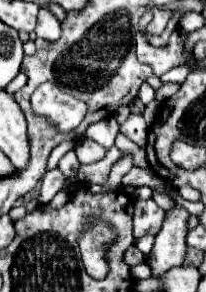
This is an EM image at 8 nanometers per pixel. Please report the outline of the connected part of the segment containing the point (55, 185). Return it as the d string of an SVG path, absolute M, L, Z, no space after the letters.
M59 168L45 172L43 182L41 182L41 190L39 190L39 202L47 204L63 186L65 186L65 176L61 174Z

